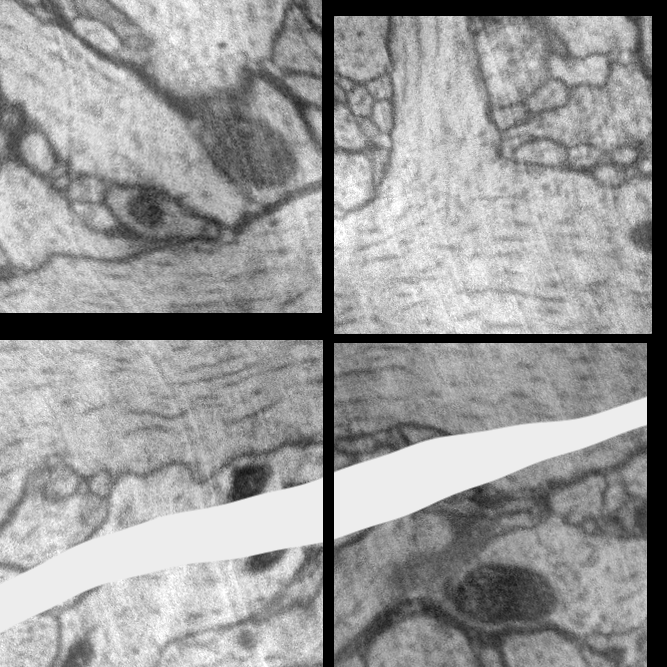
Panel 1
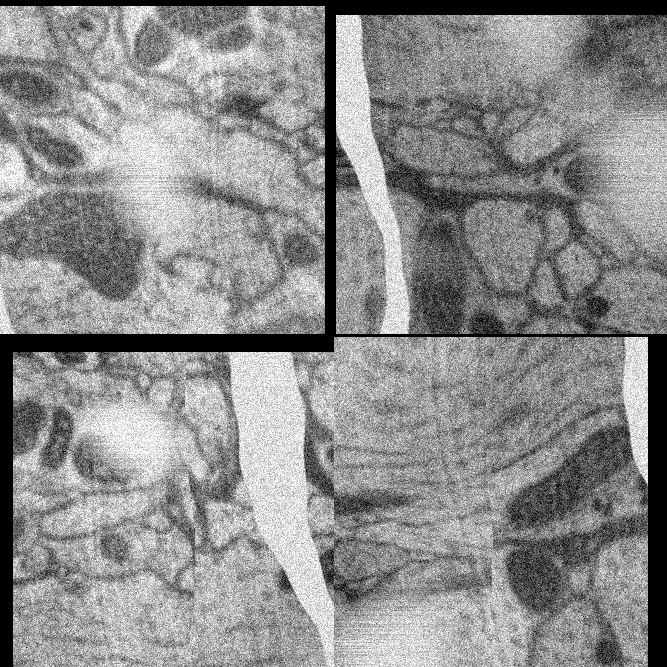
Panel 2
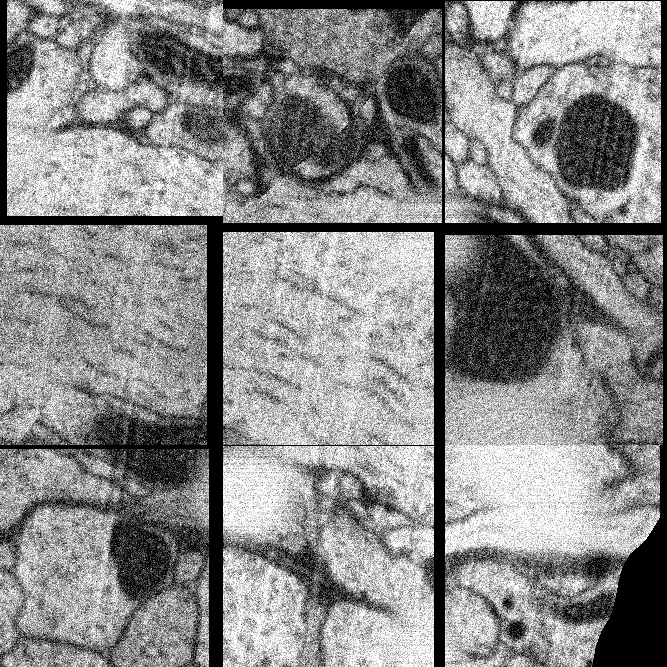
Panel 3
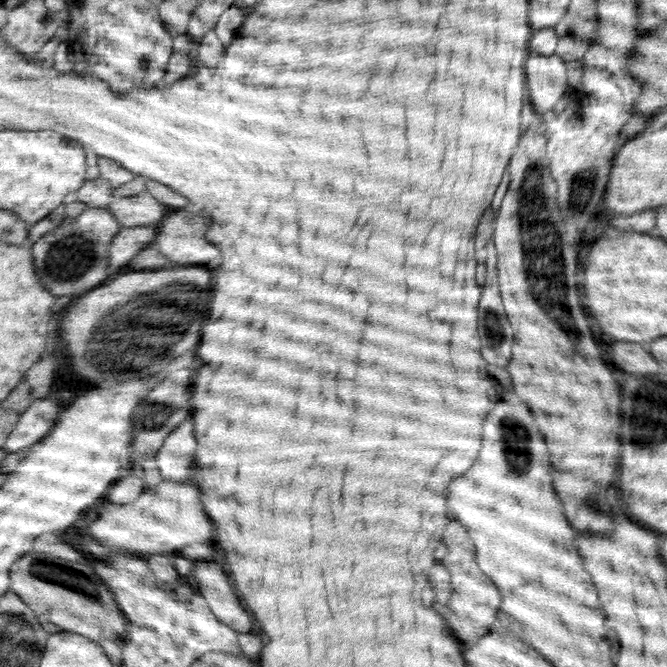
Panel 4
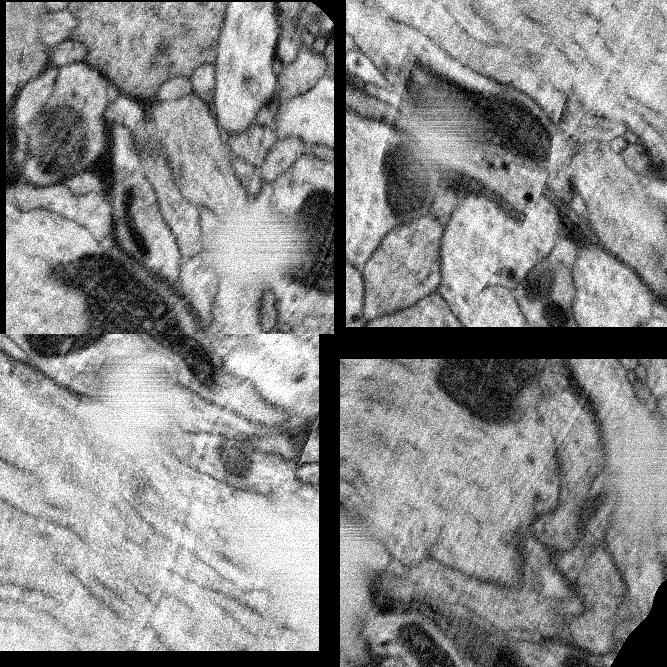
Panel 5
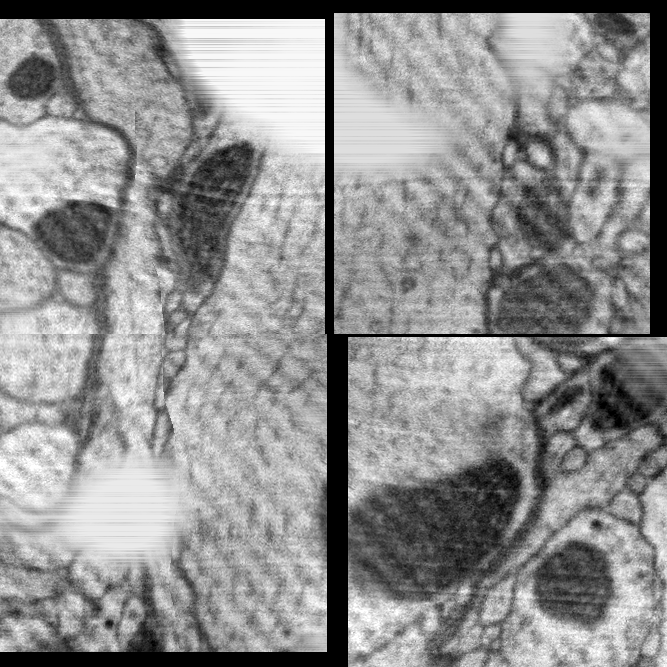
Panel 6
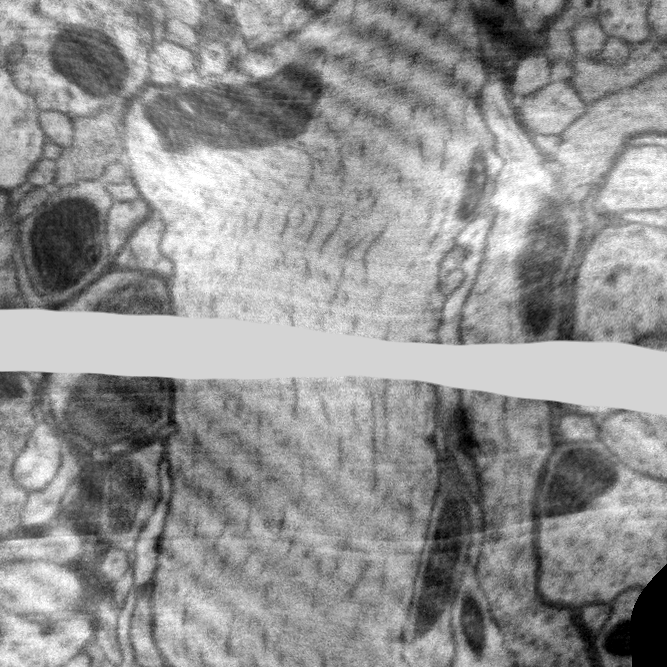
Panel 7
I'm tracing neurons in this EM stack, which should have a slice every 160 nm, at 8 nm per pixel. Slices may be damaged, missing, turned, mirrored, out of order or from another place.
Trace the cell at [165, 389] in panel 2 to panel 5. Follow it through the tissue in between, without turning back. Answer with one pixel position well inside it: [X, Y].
[54, 27]

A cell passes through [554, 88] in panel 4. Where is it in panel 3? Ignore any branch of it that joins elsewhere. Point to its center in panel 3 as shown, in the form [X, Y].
[475, 629]

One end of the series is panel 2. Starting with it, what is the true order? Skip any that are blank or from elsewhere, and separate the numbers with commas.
2, 5, 3, 6, 7, 4, 1

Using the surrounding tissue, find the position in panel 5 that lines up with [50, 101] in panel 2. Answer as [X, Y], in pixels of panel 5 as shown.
[160, 206]

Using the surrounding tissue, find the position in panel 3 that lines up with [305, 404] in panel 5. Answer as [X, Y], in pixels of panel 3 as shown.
[239, 80]

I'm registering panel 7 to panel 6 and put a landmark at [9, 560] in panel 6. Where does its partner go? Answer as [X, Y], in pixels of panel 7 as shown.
[663, 101]

